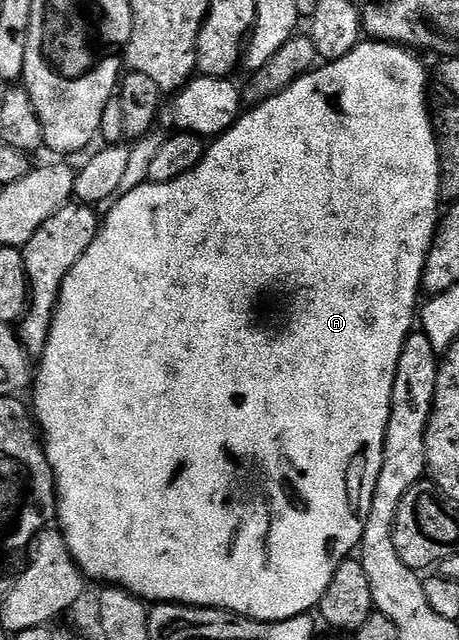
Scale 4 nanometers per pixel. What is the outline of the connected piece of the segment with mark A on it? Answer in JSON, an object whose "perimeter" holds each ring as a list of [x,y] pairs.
{"perimeter":[[[362,42],[355,50],[351,50],[351,54],[322,63],[312,72],[300,76],[290,88],[283,90],[275,98],[250,107],[249,113],[246,111],[241,114],[229,129],[206,147],[205,158],[199,166],[195,166],[195,170],[183,174],[183,178],[170,184],[146,182],[126,196],[117,196],[117,205],[100,221],[95,242],[87,246],[83,258],[79,258],[79,262],[75,262],[75,266],[67,274],[53,315],[45,353],[39,357],[35,383],[31,388],[31,408],[43,437],[45,453],[53,471],[53,481],[57,483],[56,519],[75,562],[90,581],[102,580],[102,585],[126,588],[132,596],[146,602],[226,608],[256,620],[286,620],[312,613],[320,605],[337,567],[358,551],[363,530],[367,526],[367,514],[371,514],[375,482],[383,466],[385,431],[391,410],[391,390],[395,386],[395,370],[399,366],[399,354],[405,340],[414,331],[415,321],[419,316],[417,295],[422,295],[423,292],[423,266],[427,262],[433,235],[437,233],[439,213],[443,208],[439,150],[433,136],[431,108],[430,105],[425,105],[425,68],[413,56],[416,55],[409,48],[398,47],[394,43]]]}

